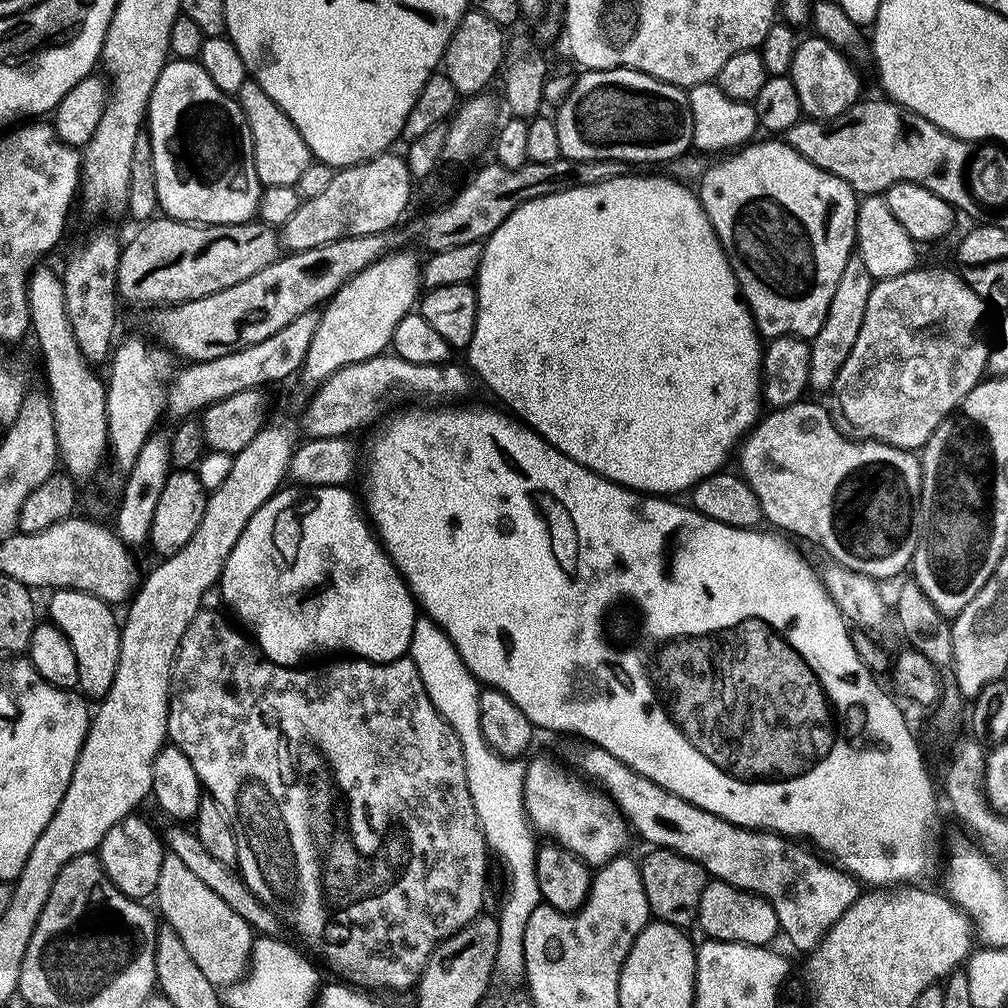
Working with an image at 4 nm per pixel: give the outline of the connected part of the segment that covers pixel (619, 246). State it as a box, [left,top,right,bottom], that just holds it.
[466,174,762,497]

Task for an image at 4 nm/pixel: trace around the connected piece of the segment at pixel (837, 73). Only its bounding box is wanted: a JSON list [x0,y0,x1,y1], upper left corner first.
[790,34,860,120]

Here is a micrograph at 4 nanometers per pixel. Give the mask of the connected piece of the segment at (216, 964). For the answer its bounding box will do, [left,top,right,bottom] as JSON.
[154,855,254,986]

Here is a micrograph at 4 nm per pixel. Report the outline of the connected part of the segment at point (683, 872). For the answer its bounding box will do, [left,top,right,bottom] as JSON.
[639,848,710,929]

